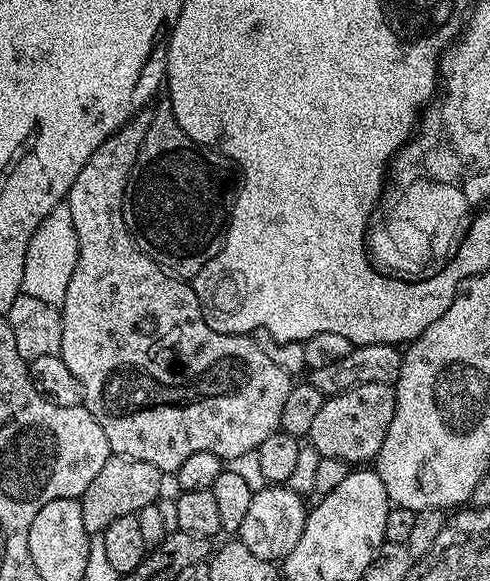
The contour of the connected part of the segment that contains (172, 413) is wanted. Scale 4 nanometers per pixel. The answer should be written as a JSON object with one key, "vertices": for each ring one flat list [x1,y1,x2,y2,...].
{"vertices":[[152,113,137,114,125,126,121,126,91,152,91,156,83,164,79,176,75,176,75,184,71,184,67,205,71,208,71,220,75,220,75,236,79,240,79,260,75,264,75,272,71,272,71,281,67,284,67,296,59,307,61,323,63,324,63,344,60,356,63,364,71,368,75,380,81,385,81,396,85,409,95,416,99,428,103,428,103,436,107,436,107,444,114,455,123,458,143,460,147,464,155,464,163,472,175,472,183,460,195,456,195,452,211,452,223,460,240,456,245,452,257,450,267,436,281,429,283,403,287,401,287,392,291,392,294,383,283,368,278,368,267,357,267,352,259,348,259,344,252,337,244,334,224,334,215,332,205,323,203,308,199,304,199,296,194,292,192,285,176,274,170,274,155,260,151,260,135,244,131,232,125,223,125,185,129,183,129,173,135,164,135,156,143,144,143,136,147,136,147,128,153,119]]}

